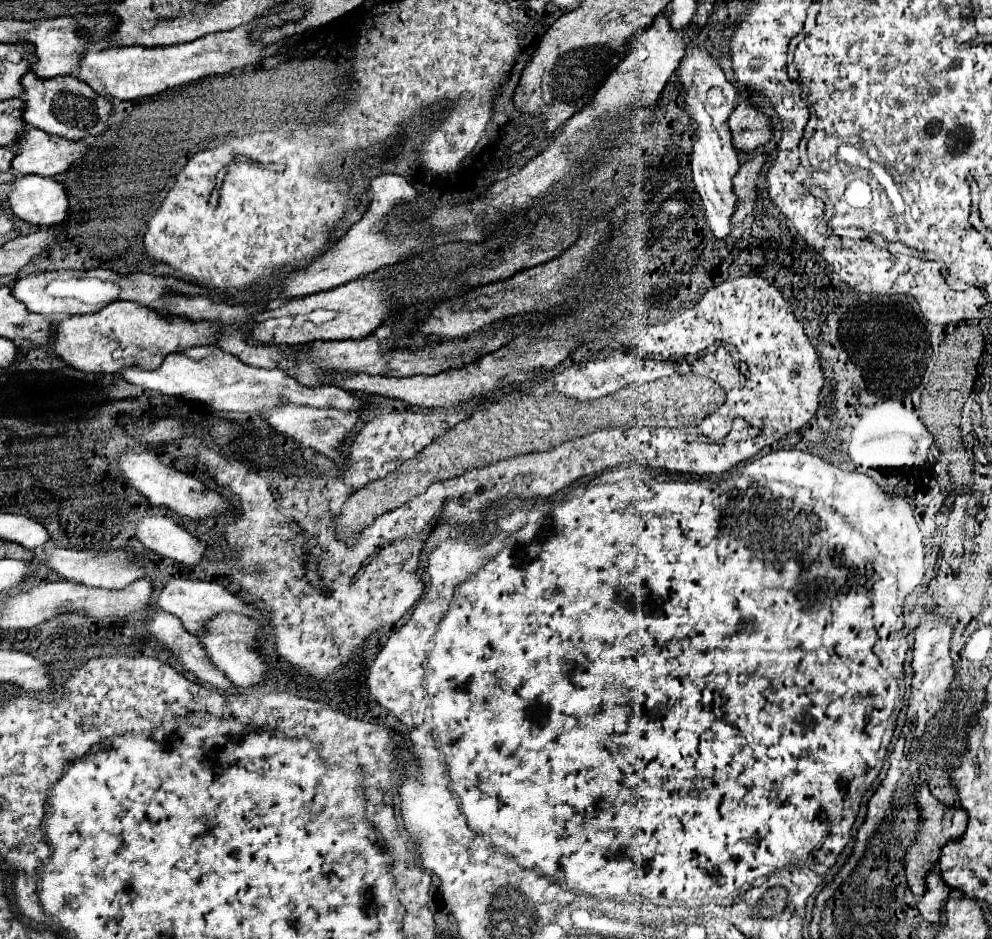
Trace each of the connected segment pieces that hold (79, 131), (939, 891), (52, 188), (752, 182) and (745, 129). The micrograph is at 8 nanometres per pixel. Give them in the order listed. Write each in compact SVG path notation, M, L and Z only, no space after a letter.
M26 72L20 80L24 94L24 112L22 122L34 128L40 128L48 134L62 136L68 140L80 140L88 136L98 136L106 128L106 120L112 110L112 102L96 96L88 84L76 80L74 76L56 76L56 78L38 78L32 72Z
M936 872L926 874L926 892L918 900L920 916L926 922L938 922L940 920L940 910L948 898L948 892L950 892L950 888L940 880L940 876Z
M16 176L8 184L12 214L34 226L52 226L68 218L68 200L60 182L42 176Z
M754 156L754 158L746 160L740 166L740 170L736 172L736 176L732 178L732 188L734 188L734 194L736 194L736 210L742 212L742 220L754 208L756 178L758 178L758 172L760 172L764 160L766 160L764 156Z
M740 102L726 120L732 132L732 144L738 152L752 152L772 136L770 120L756 112L748 102Z

